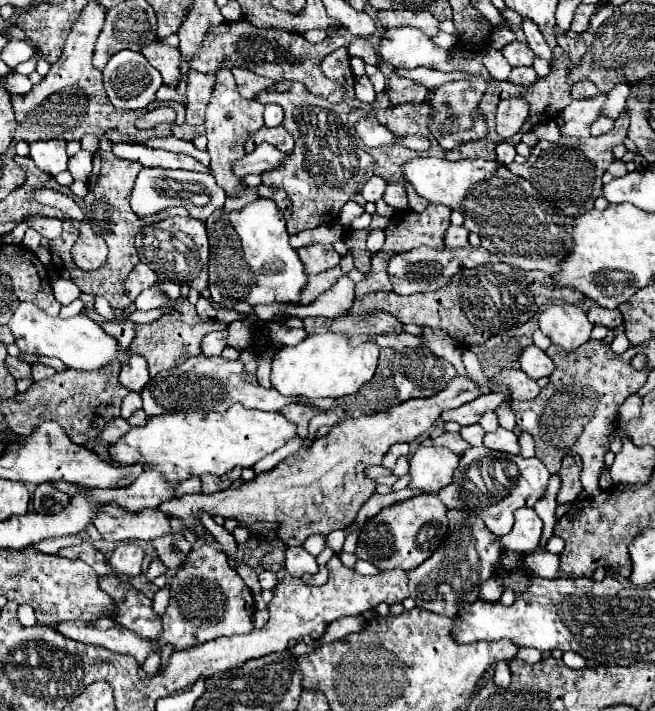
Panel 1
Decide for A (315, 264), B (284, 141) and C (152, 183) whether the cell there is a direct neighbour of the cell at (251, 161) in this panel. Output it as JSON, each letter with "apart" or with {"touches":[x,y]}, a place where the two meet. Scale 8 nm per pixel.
{"A":"apart","B":{"touches":[270,144]},"C":"apart"}

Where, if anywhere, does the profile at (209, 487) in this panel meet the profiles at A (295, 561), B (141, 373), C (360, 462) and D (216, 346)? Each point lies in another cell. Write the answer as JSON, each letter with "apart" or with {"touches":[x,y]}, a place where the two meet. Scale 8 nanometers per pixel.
{"A":"apart","B":"apart","C":{"touches":[215,492]},"D":"apart"}

